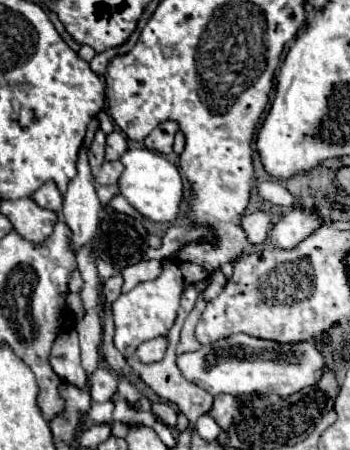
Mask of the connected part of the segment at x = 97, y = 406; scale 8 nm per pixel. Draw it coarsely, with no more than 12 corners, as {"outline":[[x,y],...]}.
{"outline":[[113,401],[93,403],[89,417],[107,423],[113,415]]}

